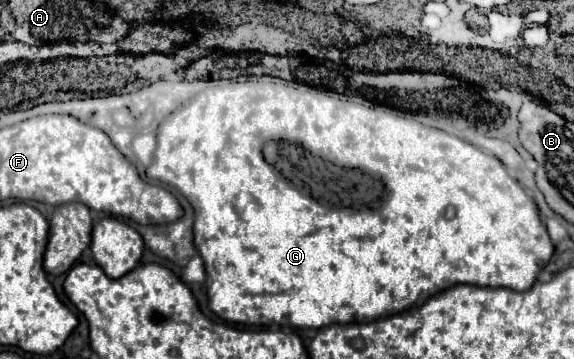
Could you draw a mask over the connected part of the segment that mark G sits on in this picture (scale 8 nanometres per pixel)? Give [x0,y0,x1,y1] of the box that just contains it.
[146,81,554,329]

